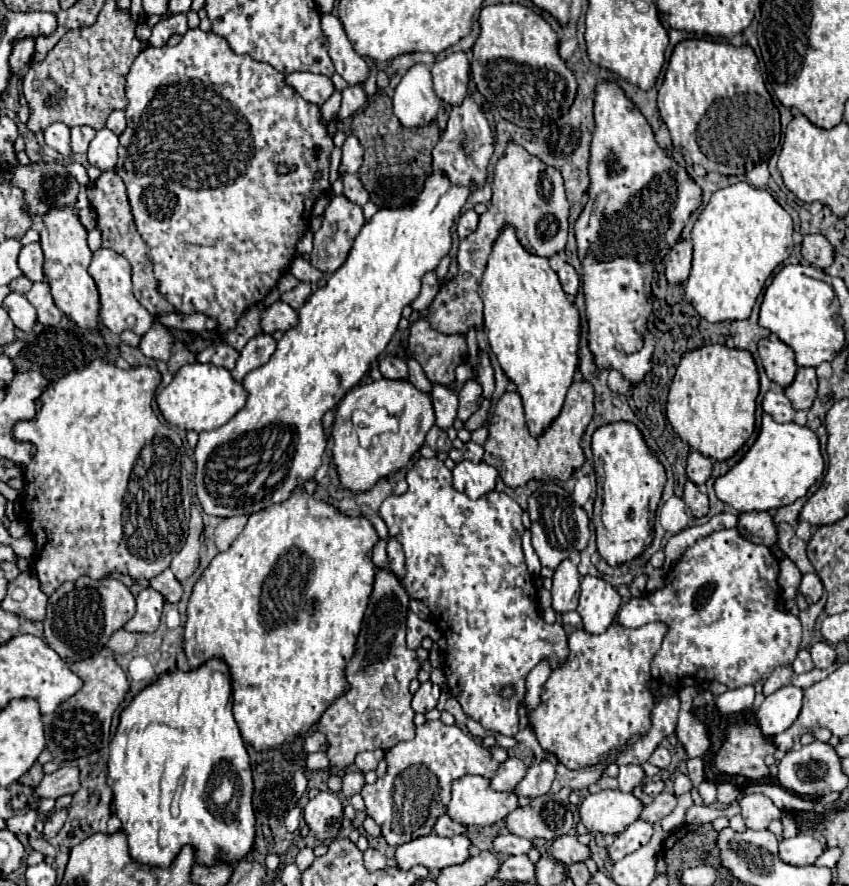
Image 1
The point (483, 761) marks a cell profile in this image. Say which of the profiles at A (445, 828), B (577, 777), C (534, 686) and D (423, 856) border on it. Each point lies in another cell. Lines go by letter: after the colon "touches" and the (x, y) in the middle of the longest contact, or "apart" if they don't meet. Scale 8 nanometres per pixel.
A: touches (434, 821)
B: apart
C: apart
D: touches (413, 839)

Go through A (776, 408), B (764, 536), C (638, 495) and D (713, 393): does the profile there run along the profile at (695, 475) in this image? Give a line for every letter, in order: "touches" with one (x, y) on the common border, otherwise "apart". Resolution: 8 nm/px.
A: apart
B: apart
C: apart
D: touches (703, 453)

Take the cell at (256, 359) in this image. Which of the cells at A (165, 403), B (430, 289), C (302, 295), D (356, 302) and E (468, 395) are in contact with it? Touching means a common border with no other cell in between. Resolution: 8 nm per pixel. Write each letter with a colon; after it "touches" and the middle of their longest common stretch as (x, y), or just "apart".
A: touches (233, 378)
B: apart
C: apart
D: touches (261, 365)
E: apart

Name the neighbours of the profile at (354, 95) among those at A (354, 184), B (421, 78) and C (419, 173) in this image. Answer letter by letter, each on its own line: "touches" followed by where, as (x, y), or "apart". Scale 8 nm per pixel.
A: apart
B: apart
C: touches (361, 108)

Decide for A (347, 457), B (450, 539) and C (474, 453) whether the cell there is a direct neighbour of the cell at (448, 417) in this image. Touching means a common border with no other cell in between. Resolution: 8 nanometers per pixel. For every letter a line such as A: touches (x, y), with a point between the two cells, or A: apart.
A: touches (433, 407)
B: apart
C: apart

